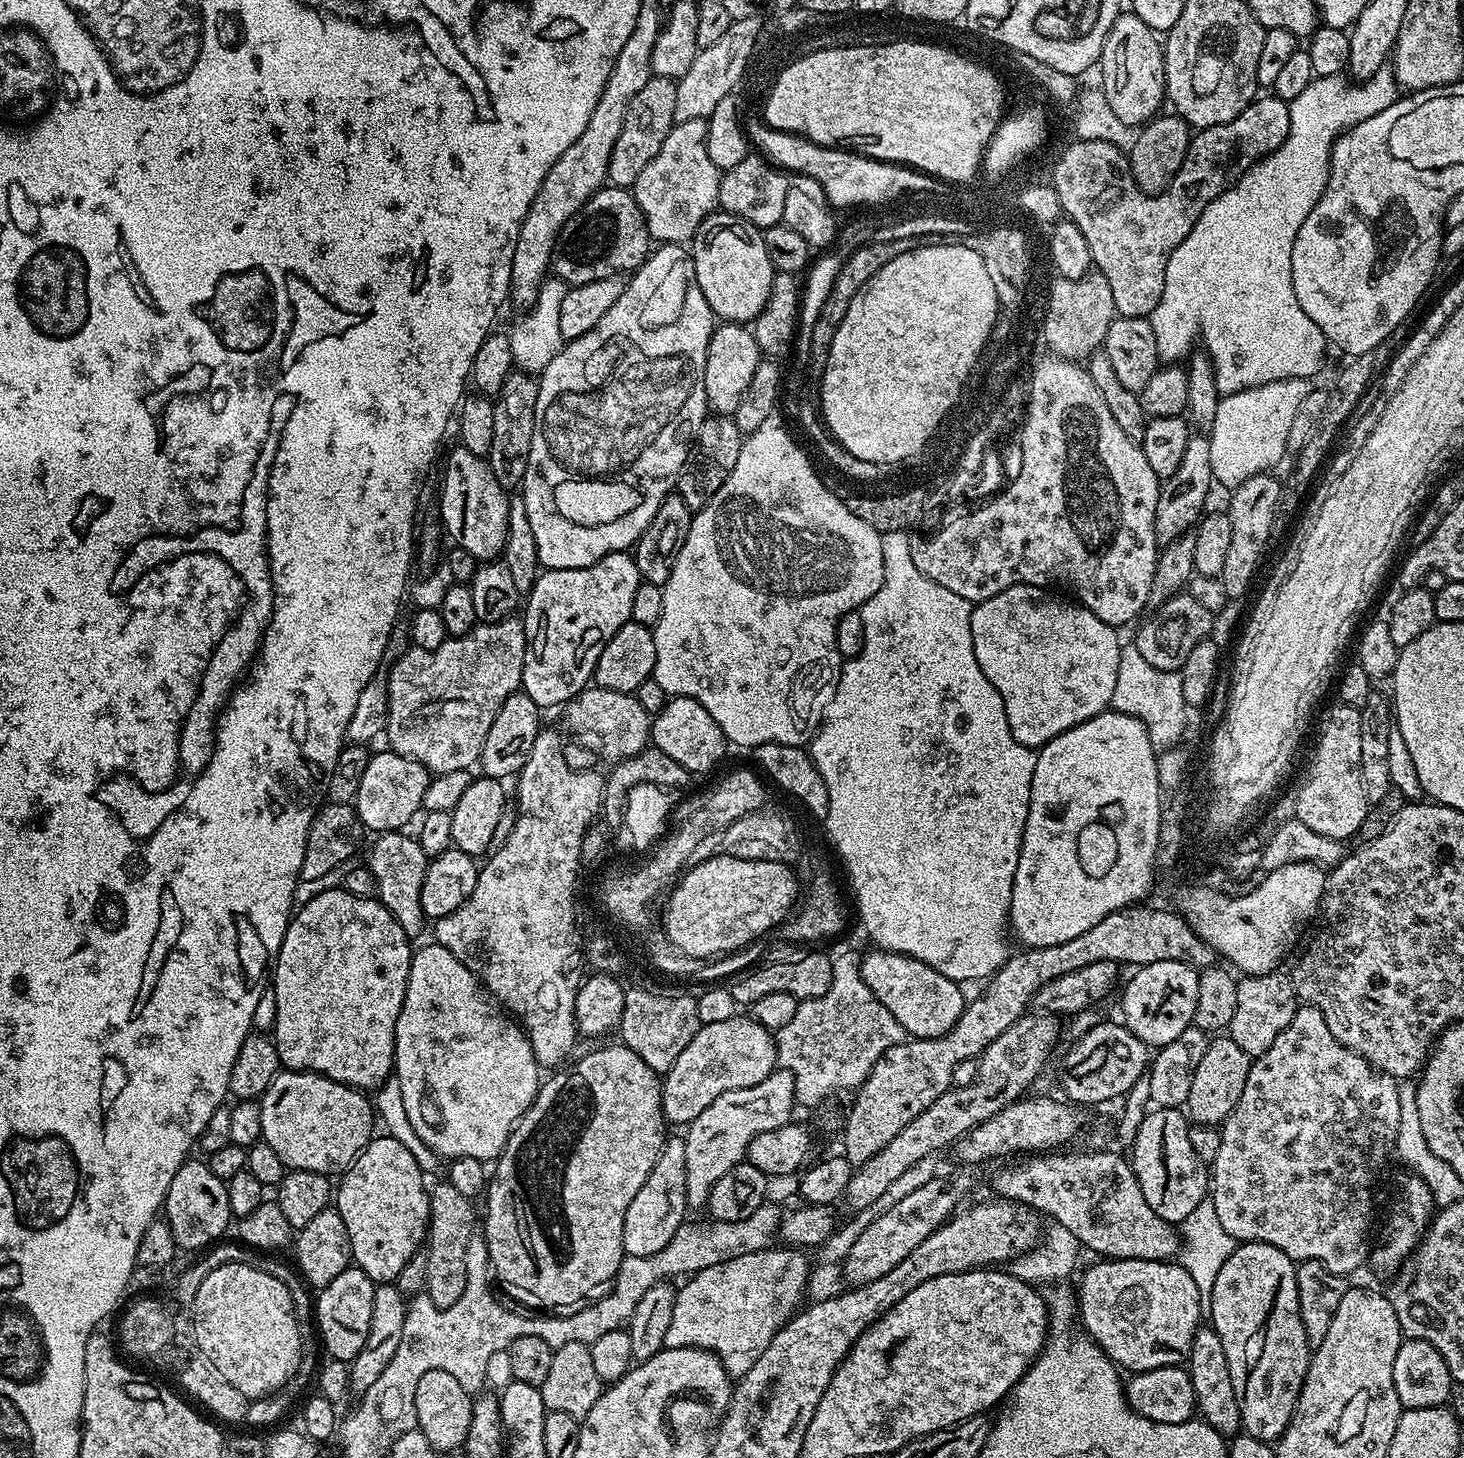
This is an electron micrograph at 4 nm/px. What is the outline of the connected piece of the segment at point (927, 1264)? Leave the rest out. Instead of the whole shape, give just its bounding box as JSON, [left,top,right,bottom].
[918,1199,1041,1279]

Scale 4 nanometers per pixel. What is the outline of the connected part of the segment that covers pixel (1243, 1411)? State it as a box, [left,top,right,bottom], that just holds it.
[1210,1243,1310,1442]

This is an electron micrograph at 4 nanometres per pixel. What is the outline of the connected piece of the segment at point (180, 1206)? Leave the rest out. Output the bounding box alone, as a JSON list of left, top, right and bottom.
[162,1158,233,1250]

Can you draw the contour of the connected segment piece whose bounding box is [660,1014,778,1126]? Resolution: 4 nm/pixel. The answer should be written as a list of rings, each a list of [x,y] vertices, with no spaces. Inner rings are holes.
[[[737,1014],[726,1018],[726,1022],[701,1024],[700,1029],[694,1034],[694,1038],[690,1038],[690,1042],[686,1042],[682,1054],[678,1054],[674,1066],[670,1066],[670,1070],[663,1073],[660,1097],[662,1098],[664,1118],[669,1125],[687,1126],[691,1124],[694,1118],[698,1118],[698,1114],[702,1114],[702,1110],[706,1110],[706,1106],[710,1106],[710,1102],[714,1102],[714,1098],[718,1098],[730,1090],[742,1090],[746,1086],[758,1086],[758,1082],[762,1082],[762,1078],[777,1071],[775,1035],[768,1032],[756,1020],[747,1015],[744,1016]]]

